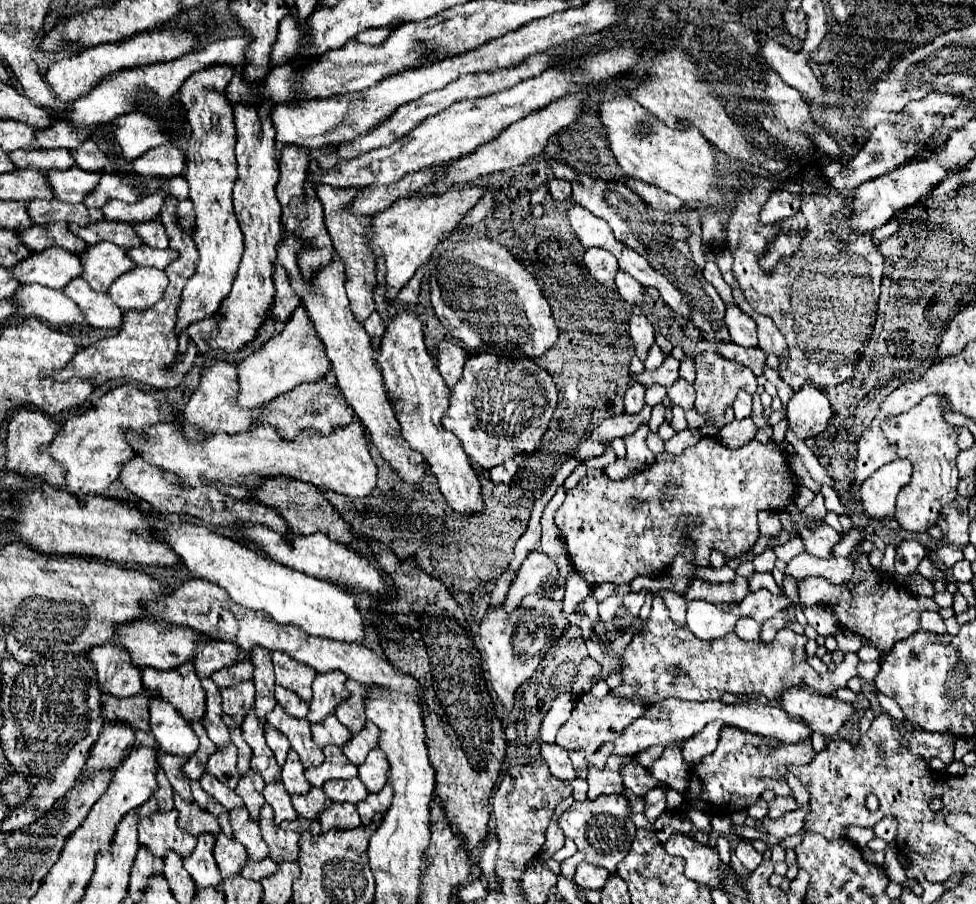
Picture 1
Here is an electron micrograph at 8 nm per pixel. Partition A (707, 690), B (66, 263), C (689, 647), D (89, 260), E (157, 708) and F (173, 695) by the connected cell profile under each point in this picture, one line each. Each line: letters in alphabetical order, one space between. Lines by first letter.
A C
B
D
E
F

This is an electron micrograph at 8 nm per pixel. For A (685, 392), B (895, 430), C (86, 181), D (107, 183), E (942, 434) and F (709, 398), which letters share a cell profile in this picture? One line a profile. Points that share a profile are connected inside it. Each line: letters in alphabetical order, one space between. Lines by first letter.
A
B E
C
D
F

